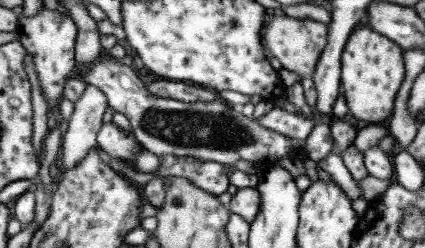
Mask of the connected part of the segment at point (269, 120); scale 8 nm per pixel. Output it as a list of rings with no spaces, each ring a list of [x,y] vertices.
[[[284,95],[274,99],[274,109],[262,117],[256,119],[258,125],[274,131],[274,133],[280,133],[280,135],[286,135],[286,137],[292,137],[292,139],[300,139],[304,141],[308,137],[308,133],[312,131],[312,127],[316,125],[314,119],[304,119],[300,115],[294,115],[294,113],[286,113],[284,111]]]

